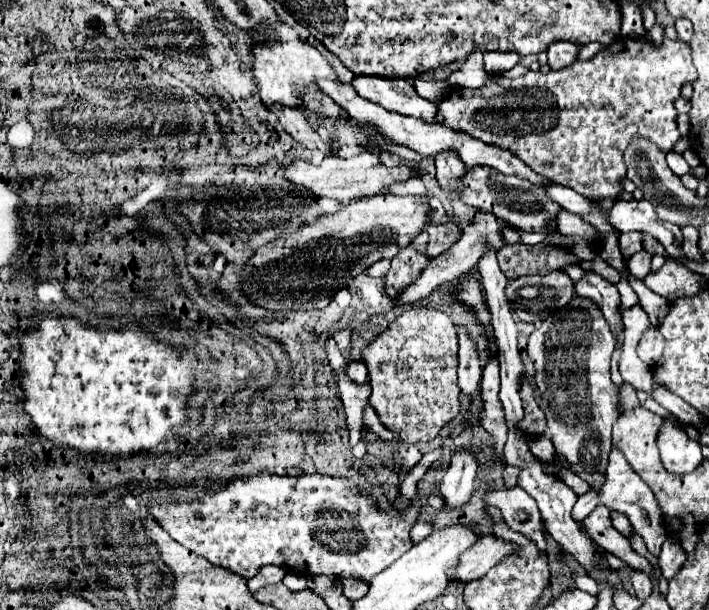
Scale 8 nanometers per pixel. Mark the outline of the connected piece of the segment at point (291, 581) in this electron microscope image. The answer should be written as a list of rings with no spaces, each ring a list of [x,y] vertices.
[[[286,574],[284,580],[282,580],[290,590],[304,590],[306,588],[306,578],[304,576],[298,576],[298,574]]]

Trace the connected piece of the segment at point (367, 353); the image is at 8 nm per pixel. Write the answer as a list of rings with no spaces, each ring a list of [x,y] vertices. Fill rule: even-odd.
[[[416,306],[402,316],[398,316],[384,334],[380,334],[368,348],[362,352],[362,362],[368,366],[370,376],[370,406],[380,416],[380,422],[398,432],[400,438],[408,444],[416,442],[430,442],[438,436],[440,428],[448,424],[460,412],[460,388],[458,388],[458,340],[456,340],[456,326],[440,310]]]

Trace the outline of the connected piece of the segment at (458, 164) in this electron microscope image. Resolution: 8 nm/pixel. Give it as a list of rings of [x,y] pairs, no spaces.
[[[442,150],[436,154],[436,179],[443,190],[450,190],[450,201],[457,200],[462,189],[460,176],[464,172],[464,162],[454,150]]]

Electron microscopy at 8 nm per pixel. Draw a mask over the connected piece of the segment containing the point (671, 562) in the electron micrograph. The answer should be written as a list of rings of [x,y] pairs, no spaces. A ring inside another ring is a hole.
[[[668,538],[662,544],[662,552],[660,552],[660,558],[658,558],[658,564],[660,564],[664,578],[670,580],[682,568],[684,562],[686,562],[686,552],[682,550],[682,546],[674,538]]]

